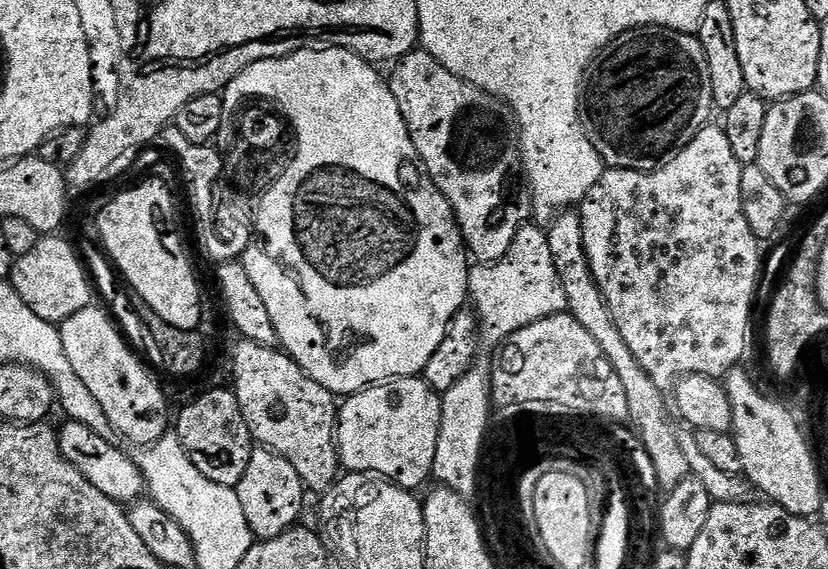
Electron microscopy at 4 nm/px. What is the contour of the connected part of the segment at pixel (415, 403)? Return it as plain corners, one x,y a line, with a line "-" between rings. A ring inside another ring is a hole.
403,376
397,380
386,380
382,384
374,384
367,388
363,388
361,392
355,392
353,396
347,397
347,399
339,405
338,419
336,421
336,455
340,457
341,465
343,465
348,472
363,472
365,474
371,474
376,478
390,480
393,484
398,485
400,488
416,490
419,489
419,484
426,483
432,476
432,467
436,461
438,434
440,433
441,426
442,396
441,393
436,392
435,389
427,383
427,381
420,376

